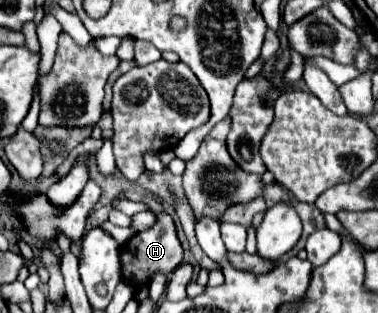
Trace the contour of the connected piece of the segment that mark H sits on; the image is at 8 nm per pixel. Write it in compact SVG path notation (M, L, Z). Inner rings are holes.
M167 212L157 214L157 222L155 222L149 230L137 232L137 234L133 236L131 244L133 244L133 254L135 254L135 258L133 258L133 264L131 264L129 270L127 270L127 244L121 246L121 274L123 274L125 282L127 282L129 286L133 286L133 290L139 290L139 288L143 288L143 286L149 286L149 284L153 282L153 276L155 276L157 272L169 276L169 274L173 274L173 270L175 270L177 266L183 264L183 248L181 248L181 242L179 242L179 238L177 238L175 222L173 222L173 218L171 218Z

